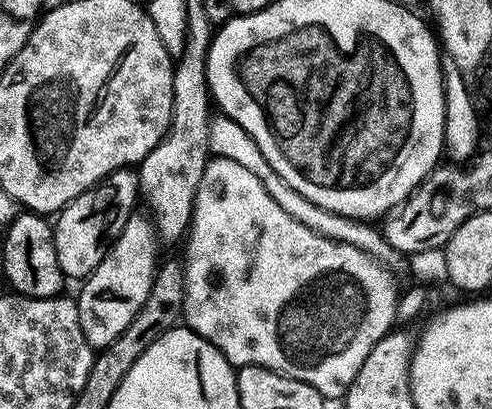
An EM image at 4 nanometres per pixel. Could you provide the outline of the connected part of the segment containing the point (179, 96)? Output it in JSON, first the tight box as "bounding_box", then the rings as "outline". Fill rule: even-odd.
{"bounding_box":[139,64,211,244],"outline":[[[176,64],[173,76],[173,124],[169,136],[144,159],[139,168],[140,198],[150,207],[151,218],[162,244],[177,243],[191,230],[193,209],[197,205],[197,190],[211,158],[209,124],[211,122],[209,82],[202,67]]]}

